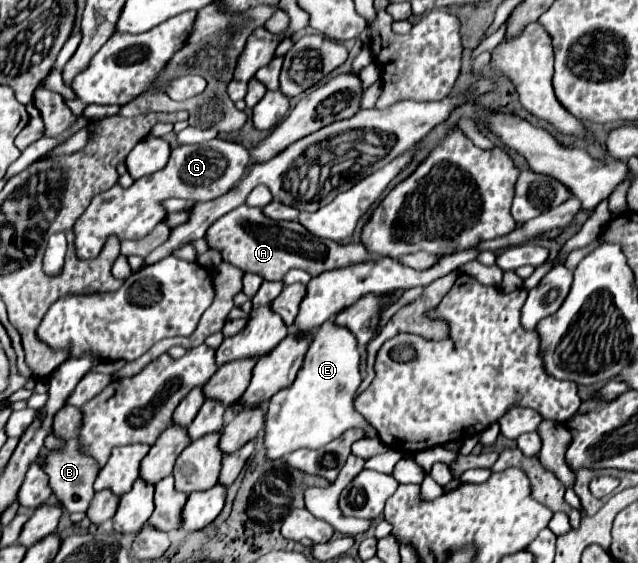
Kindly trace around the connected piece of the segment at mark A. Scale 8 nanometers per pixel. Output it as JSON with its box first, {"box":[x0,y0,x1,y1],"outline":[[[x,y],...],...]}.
{"box":[205,204,373,282],"outline":[[[243,204],[213,222],[205,234],[205,240],[211,250],[221,252],[223,262],[235,264],[243,272],[259,274],[263,280],[269,282],[283,280],[283,276],[291,268],[305,270],[311,278],[315,278],[327,270],[347,268],[359,262],[373,260],[373,256],[361,244],[339,244],[317,238],[313,234],[309,234],[307,238],[307,234],[309,232],[299,222],[275,222],[263,216],[261,208],[251,208]]]}

